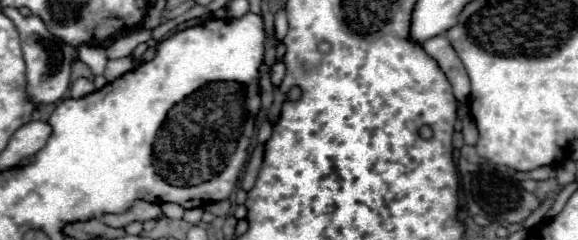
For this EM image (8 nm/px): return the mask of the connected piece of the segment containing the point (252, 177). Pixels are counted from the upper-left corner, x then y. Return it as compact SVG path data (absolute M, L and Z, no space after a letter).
M258 145L258 147L254 149L252 157L250 157L250 163L248 163L246 173L244 173L244 179L242 179L242 187L244 187L246 191L250 191L250 189L254 187L254 181L256 181L256 175L258 175L260 163L262 163L262 155L264 155L264 151L262 151L262 147Z

